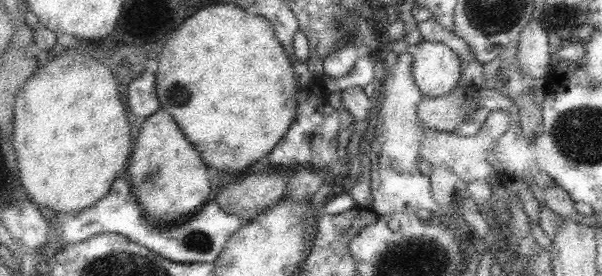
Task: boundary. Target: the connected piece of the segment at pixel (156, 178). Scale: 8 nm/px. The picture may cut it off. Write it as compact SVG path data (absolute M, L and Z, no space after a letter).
M161 107L144 119L132 147L133 151L124 171L132 179L131 191L134 191L146 221L178 223L184 219L170 219L170 215L194 215L194 211L200 211L209 199L210 167L166 109Z

